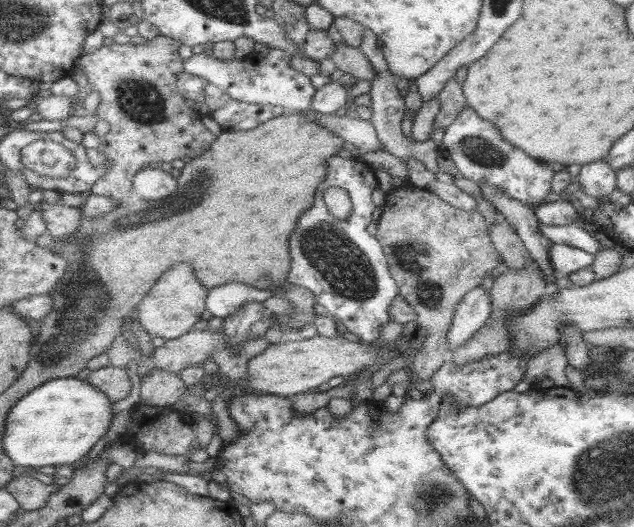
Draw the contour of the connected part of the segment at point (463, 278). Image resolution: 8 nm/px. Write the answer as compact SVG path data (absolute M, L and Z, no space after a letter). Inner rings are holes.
M408 183L394 188L388 193L386 205L381 209L377 221L379 229L376 235L385 247L385 254L389 256L390 268L401 286L401 294L416 309L419 314L417 322L427 332L423 347L410 362L415 369L417 381L432 381L442 366L455 360L455 352L459 349L449 341L449 331L453 328L458 307L470 291L482 287L486 276L496 275L504 269L505 258L493 241L491 224L482 211L462 210L426 188Z

